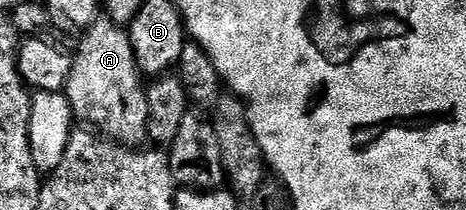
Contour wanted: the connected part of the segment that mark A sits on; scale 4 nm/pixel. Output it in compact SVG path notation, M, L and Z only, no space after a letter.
M97 19L81 37L84 38L72 58L66 90L73 118L77 122L85 121L88 124L85 126L121 145L143 146L149 140L150 103L127 28L111 19Z

